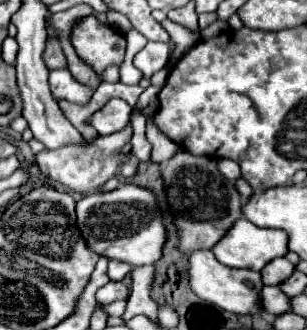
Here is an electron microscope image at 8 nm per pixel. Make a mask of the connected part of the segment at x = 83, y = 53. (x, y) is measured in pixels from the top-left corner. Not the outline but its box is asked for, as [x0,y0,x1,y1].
[71,16,125,76]

